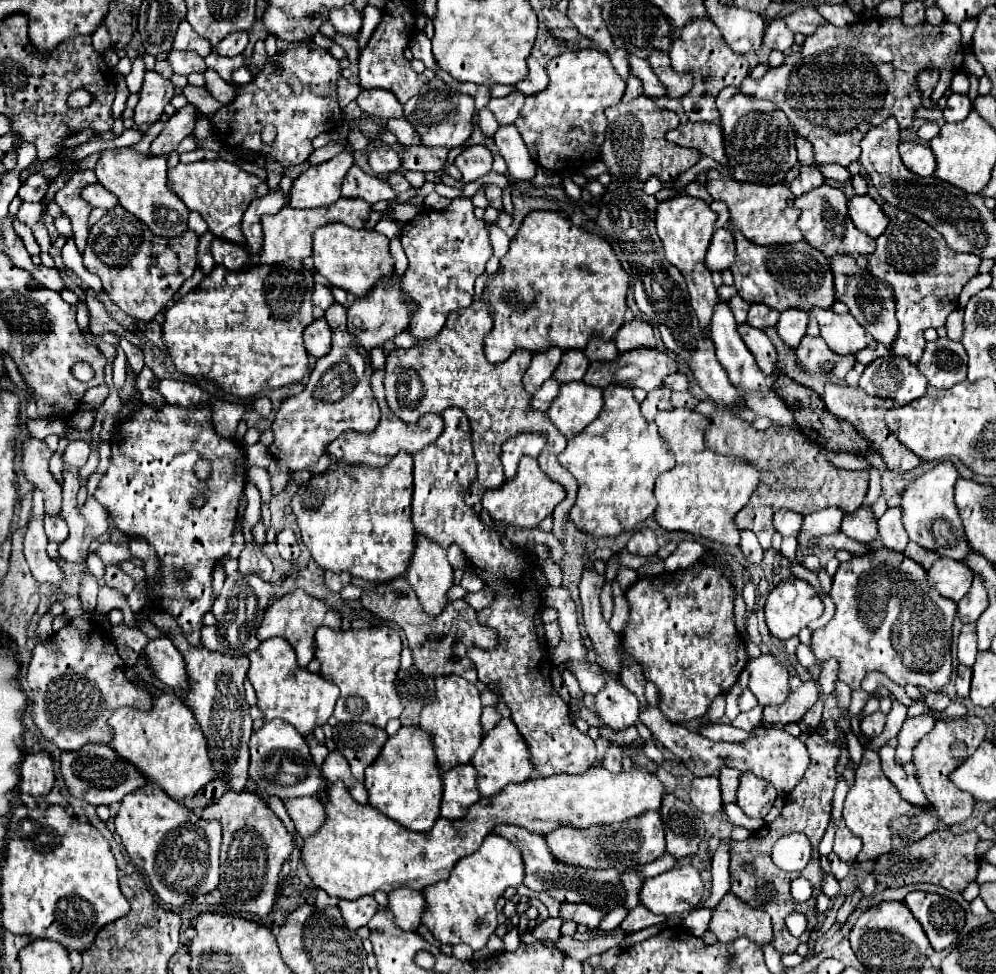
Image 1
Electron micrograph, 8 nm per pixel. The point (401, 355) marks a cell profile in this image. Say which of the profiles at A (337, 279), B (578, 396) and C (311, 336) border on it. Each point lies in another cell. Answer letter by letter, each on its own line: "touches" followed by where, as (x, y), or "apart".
A: apart
B: touches (555, 426)
C: apart

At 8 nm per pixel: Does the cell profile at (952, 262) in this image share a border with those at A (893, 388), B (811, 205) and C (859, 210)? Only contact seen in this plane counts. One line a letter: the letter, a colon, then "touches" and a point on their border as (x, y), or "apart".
A: touches (904, 357)
B: touches (867, 253)
C: touches (888, 219)

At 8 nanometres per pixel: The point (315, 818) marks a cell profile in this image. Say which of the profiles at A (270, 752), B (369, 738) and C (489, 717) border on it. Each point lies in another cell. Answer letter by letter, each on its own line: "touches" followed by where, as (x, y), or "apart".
A: touches (299, 796)
B: apart
C: apart

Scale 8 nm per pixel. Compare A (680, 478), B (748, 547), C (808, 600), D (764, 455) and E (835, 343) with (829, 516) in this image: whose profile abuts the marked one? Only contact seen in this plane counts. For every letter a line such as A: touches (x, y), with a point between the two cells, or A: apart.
A: apart
B: apart
C: apart
D: touches (826, 508)
E: apart

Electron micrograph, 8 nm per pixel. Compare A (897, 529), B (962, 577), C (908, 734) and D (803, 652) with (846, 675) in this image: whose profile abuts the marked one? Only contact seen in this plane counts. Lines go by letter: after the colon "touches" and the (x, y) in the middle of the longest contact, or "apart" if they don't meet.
A: touches (893, 550)
B: touches (937, 590)
C: apart
D: touches (814, 654)

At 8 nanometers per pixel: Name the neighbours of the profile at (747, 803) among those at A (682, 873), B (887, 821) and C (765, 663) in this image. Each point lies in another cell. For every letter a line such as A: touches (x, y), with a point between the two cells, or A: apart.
A: apart
B: apart
C: apart

